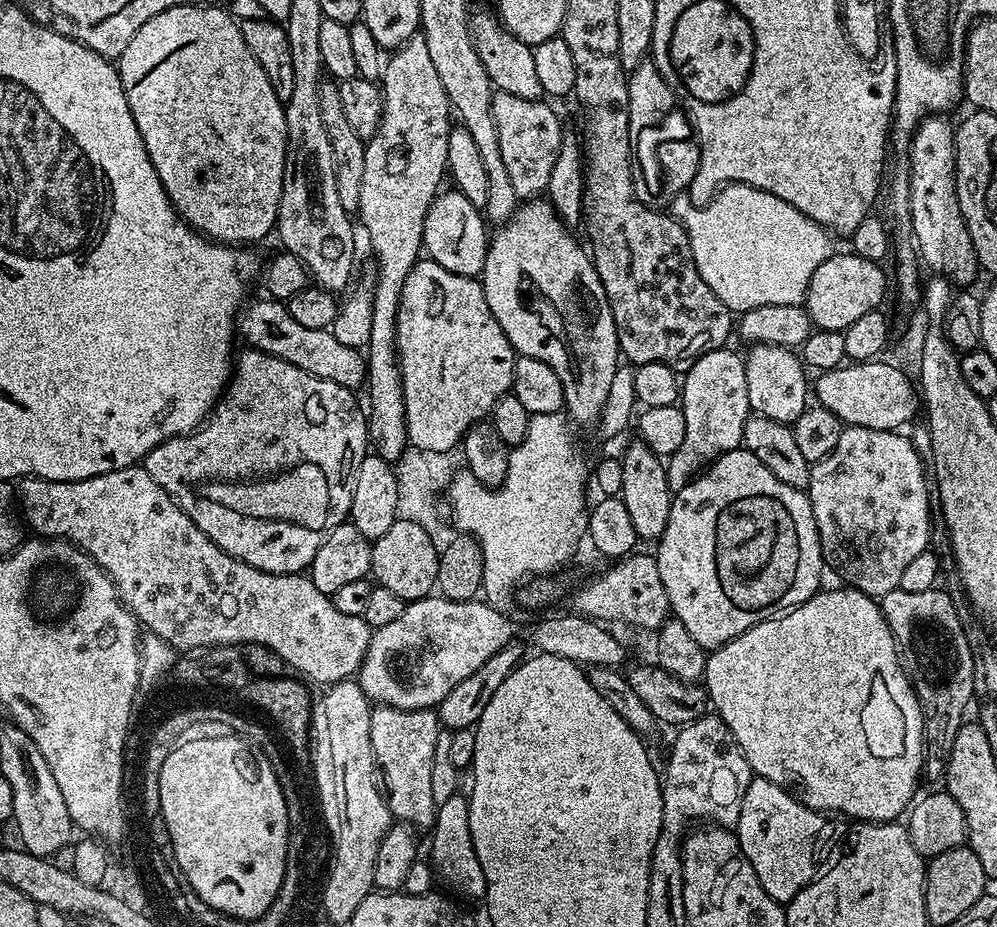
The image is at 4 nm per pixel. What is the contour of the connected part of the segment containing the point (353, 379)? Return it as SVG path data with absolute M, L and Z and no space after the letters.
M273 298L265 299L253 299L239 317L238 332L241 337L244 335L244 340L248 343L245 345L257 352L270 354L282 362L290 362L290 366L298 366L306 370L306 374L338 382L338 386L343 388L356 390L359 389L359 384L361 387L365 383L366 360L361 349L338 342L338 338L334 338L329 329L310 330L310 326L302 326L295 318L290 318L287 303Z

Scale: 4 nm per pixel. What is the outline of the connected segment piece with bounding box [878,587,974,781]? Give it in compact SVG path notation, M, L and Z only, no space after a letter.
M900 587L890 590L878 600L882 614L890 626L892 636L896 640L896 651L900 654L900 663L904 665L909 680L916 689L916 697L924 715L924 743L926 755L923 771L932 780L939 781L944 775L944 767L948 765L950 752L954 750L954 738L958 738L958 730L966 722L964 711L968 703L973 703L974 690L974 659L966 634L962 630L962 622L955 614L954 602L939 587L930 590L911 591Z

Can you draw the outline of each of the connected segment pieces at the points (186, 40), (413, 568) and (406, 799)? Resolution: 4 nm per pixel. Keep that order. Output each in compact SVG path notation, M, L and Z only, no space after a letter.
M186 2L182 6L162 10L162 14L154 14L154 18L150 18L150 22L146 22L142 30L134 34L134 38L130 38L130 46L126 46L126 50L118 58L118 71L122 90L126 94L126 102L130 102L130 114L134 114L138 134L142 134L146 154L150 154L150 162L170 202L176 207L176 213L200 235L207 236L209 240L218 244L252 246L255 240L262 239L267 232L271 233L276 226L278 206L282 198L284 163L288 149L284 104L278 98L278 94L274 94L274 86L270 86L270 78L266 78L266 70L258 66L258 58L250 54L250 46L246 46L246 38L242 38L239 23L220 6L199 8L192 2Z
M397 519L394 526L390 526L390 530L386 530L386 534L382 534L382 538L378 538L372 545L371 579L379 587L398 594L398 598L405 602L433 595L439 565L440 554L435 552L429 535L417 523Z
M376 706L372 708L370 718L370 742L376 759L378 780L386 793L388 811L399 823L413 829L431 829L436 822L438 805L430 790L431 763L434 757L434 746L442 725L435 711L398 710Z

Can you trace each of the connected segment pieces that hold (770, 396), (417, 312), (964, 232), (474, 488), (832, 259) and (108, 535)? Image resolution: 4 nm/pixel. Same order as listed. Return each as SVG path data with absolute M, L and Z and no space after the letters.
M753 344L747 350L743 359L751 411L791 426L810 400L810 376L799 355L791 348L773 344Z
M427 258L417 260L415 266L410 270L406 278L406 286L402 286L402 298L398 302L398 318L396 319L396 349L400 355L400 373L404 383L404 401L406 402L406 430L408 431L408 442L411 447L418 450L453 451L463 441L465 434L470 430L472 424L479 424L485 418L491 417L492 407L509 395L512 390L512 379L514 378L514 366L518 355L512 343L506 338L502 326L498 326L498 318L490 314L490 306L486 302L483 283L479 279L462 274L454 274L438 262Z
M929 114L920 121L907 145L908 181L910 182L910 216L912 218L912 239L918 249L923 267L928 268L937 277L943 278L953 286L972 286L976 275L981 275L980 259L976 257L976 247L970 238L970 230L966 226L966 218L962 214L962 206L958 206L958 190L956 189L956 129L953 121L944 120L943 115Z
M563 411L555 412L554 414L538 414L537 416L530 415L530 426L526 430L526 438L522 443L515 445L510 451L510 470L506 474L506 478L502 482L500 488L484 488L482 482L478 482L474 478L474 474L467 470L460 470L452 481L449 482L446 489L448 496L448 504L452 507L451 523L455 525L461 533L470 535L482 546L482 558L484 559L484 582L482 585L483 595L486 597L487 603L493 606L504 606L508 599L513 599L514 593L518 586L523 585L529 578L538 576L548 576L552 574L559 564L564 564L576 552L576 547L580 544L580 539L585 539L588 531L588 512L586 504L584 508L584 483L589 483L590 468L584 465L584 460L578 453L572 449L572 436L568 433L570 429L570 421Z
M851 250L829 256L808 283L808 294L804 297L804 307L808 309L808 316L816 328L843 332L850 326L850 322L862 318L862 314L870 314L881 307L884 295L889 295L890 280L884 277L884 272L875 260L867 260L856 255Z
M142 466L110 470L106 474L98 474L94 478L86 478L85 480L24 478L18 484L18 504L22 509L23 523L27 527L29 524L36 531L33 533L37 537L68 540L77 548L81 548L111 578L112 585L116 587L116 593L120 595L120 600L136 615L137 621L151 635L162 638L170 647L175 648L177 653L192 652L195 648L200 648L199 650L216 650L221 646L243 646L245 644L266 646L270 650L274 650L274 654L278 654L278 658L285 660L293 673L299 674L305 681L311 682L313 685L316 683L324 684L323 686L331 686L340 680L355 677L360 671L374 631L366 623L363 616L342 614L342 610L338 610L338 606L334 606L332 597L322 594L322 590L318 590L318 586L314 586L311 575L289 574L283 576L273 572L263 572L223 552L218 545L210 542L210 538L206 538L206 534L202 534L202 530L198 530L198 526L194 526L192 519L174 503L170 498L170 494L166 494L166 490L162 490L162 486L158 486L158 482L154 482L154 478L150 478L150 474Z

